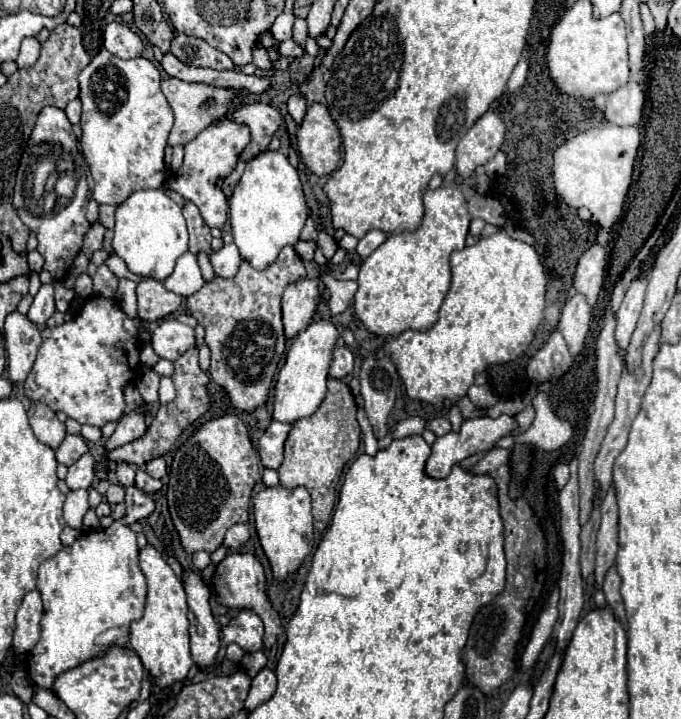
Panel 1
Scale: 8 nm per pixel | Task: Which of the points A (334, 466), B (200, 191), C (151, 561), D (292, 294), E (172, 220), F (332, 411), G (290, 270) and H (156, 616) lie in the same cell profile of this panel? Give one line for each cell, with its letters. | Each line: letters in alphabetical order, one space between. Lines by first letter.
A F
B
C H
D
E
G

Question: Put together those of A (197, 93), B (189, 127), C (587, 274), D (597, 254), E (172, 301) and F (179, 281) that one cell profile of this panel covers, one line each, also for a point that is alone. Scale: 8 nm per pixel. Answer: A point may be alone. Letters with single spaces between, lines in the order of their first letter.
A B
C D
E
F

